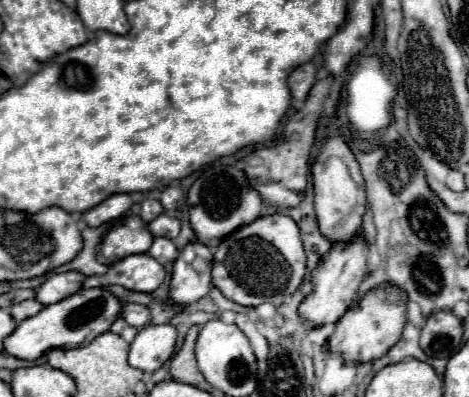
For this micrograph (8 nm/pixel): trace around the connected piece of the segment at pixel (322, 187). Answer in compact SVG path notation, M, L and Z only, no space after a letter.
M333 134L323 142L311 172L313 172L313 186L315 186L315 214L317 214L321 234L331 242L353 240L361 232L361 222L367 208L365 182L353 152L349 150L349 146L339 134Z

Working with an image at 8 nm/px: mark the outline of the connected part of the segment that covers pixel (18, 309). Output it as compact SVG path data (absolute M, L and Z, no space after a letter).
M23 300L23 302L17 302L17 304L11 304L11 316L15 322L21 322L29 316L35 316L43 306L37 302L37 300Z

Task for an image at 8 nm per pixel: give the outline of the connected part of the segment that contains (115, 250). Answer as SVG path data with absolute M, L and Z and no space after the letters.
M127 216L117 222L97 246L97 260L101 264L113 264L131 254L143 254L149 250L153 236L147 224L139 216Z

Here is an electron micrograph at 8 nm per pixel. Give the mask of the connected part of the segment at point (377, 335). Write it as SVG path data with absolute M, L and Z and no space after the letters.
M391 284L373 288L371 292L367 292L365 298L361 298L357 302L355 308L349 308L345 312L345 316L337 322L335 332L329 338L329 350L333 354L341 354L345 364L373 362L373 360L381 358L401 338L403 326L407 322L405 308L407 308L407 296L403 290L399 290Z

